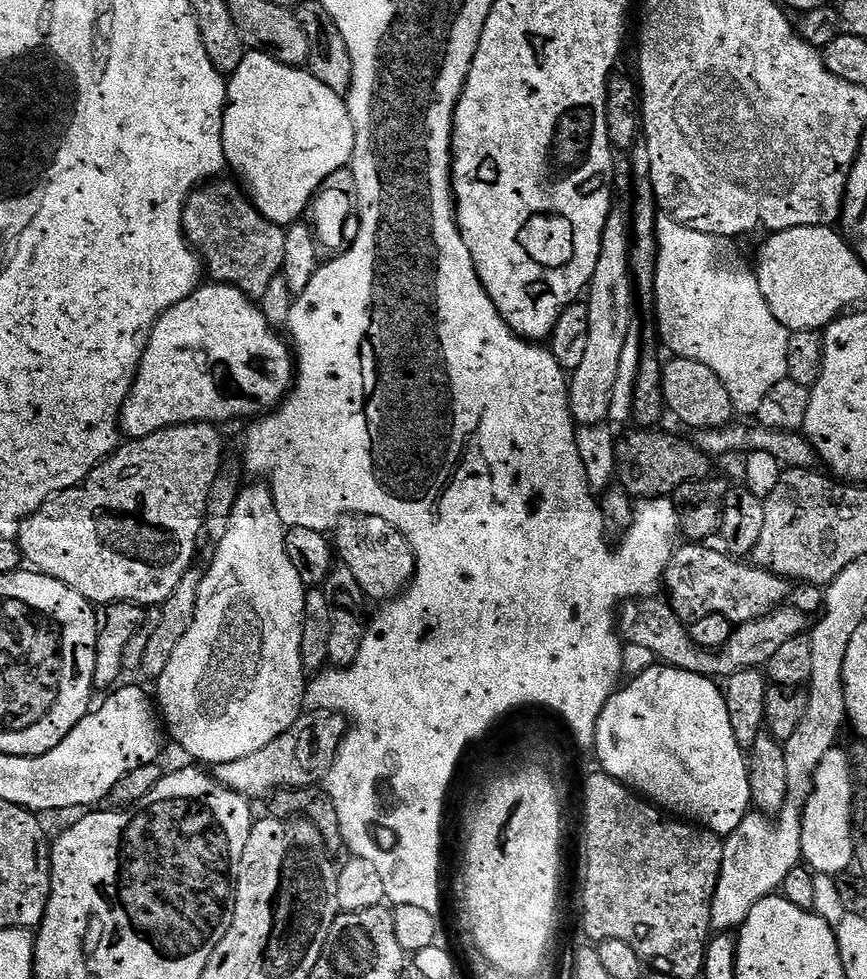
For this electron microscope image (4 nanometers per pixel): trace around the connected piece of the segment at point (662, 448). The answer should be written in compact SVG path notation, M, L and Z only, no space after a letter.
M636 430L640 432L628 432L623 437L622 435L616 441L616 480L624 489L628 491L629 496L635 498L637 501L643 502L646 500L659 500L661 498L671 497L678 490L678 486L682 486L691 480L706 480L709 479L713 461L706 455L701 448L696 447L691 439L683 440L680 436L667 436L664 432L656 432L660 430Z

